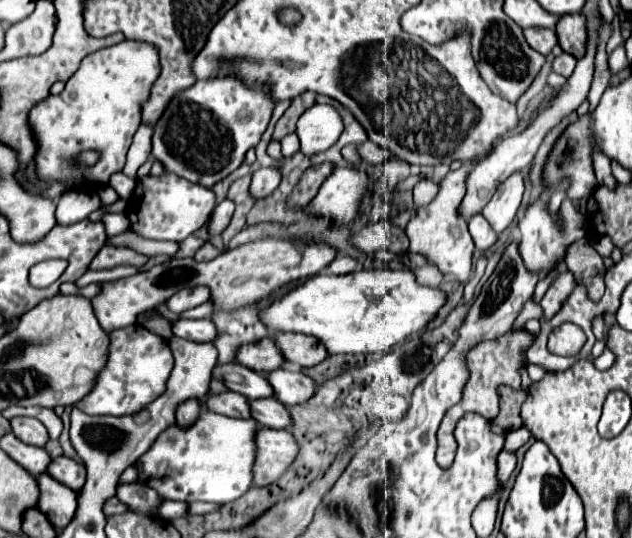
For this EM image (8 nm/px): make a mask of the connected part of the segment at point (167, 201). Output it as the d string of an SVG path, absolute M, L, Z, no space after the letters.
M163 173L159 177L145 175L137 177L137 189L133 197L127 201L125 215L131 223L131 229L145 237L145 239L159 239L159 241L175 241L181 243L195 231L199 231L215 209L215 193L209 187L193 185L177 177L175 173Z

